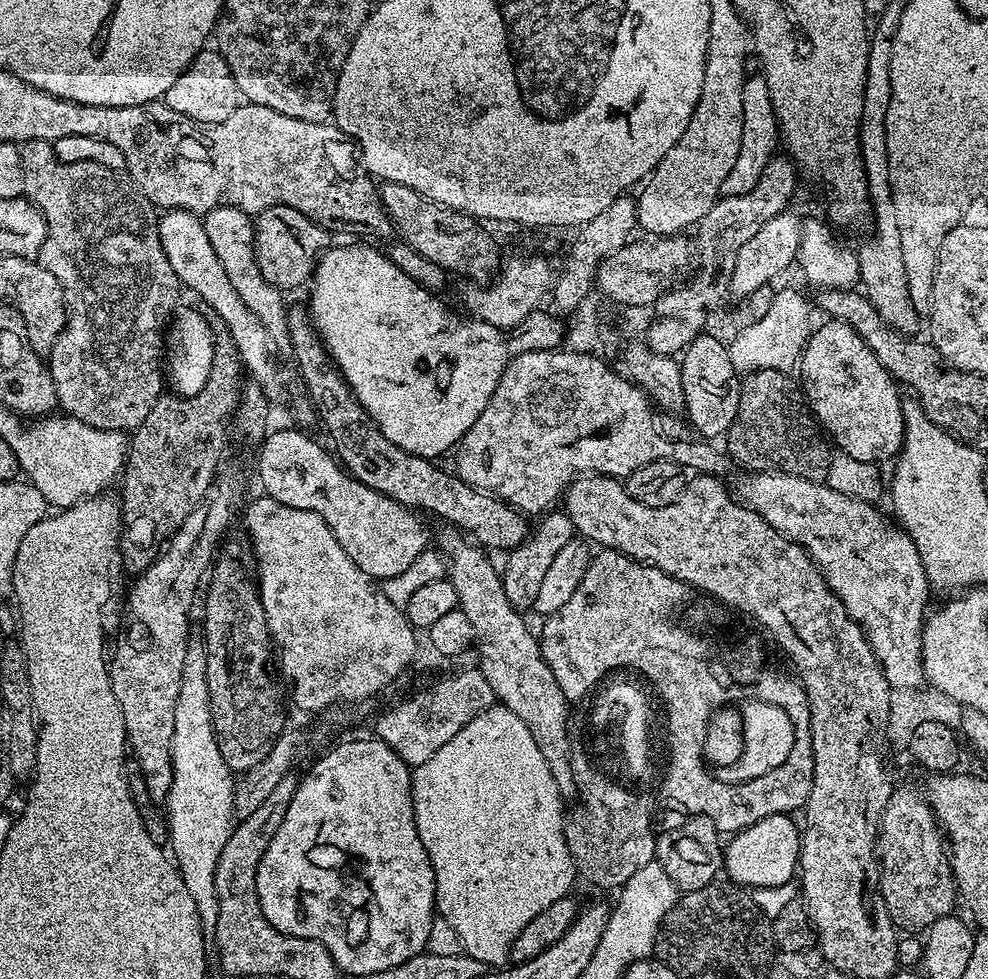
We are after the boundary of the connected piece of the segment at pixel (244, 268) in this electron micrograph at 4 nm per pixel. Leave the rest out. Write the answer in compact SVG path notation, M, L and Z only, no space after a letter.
M218 206L214 210L203 213L206 238L210 238L210 246L214 246L214 254L218 254L218 262L226 270L230 283L242 298L246 310L262 322L268 332L268 339L277 349L289 347L288 342L288 311L286 309L285 293L270 286L266 278L262 278L262 270L258 270L258 258L254 254L254 220L249 213L238 210L234 206Z

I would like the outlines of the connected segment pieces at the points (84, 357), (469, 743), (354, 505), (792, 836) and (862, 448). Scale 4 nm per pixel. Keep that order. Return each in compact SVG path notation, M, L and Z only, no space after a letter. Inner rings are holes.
M28 140L19 145L19 149L22 154L22 175L26 178L24 196L31 200L38 211L44 215L44 221L48 223L48 237L42 246L39 259L47 262L52 273L59 276L65 285L76 284L76 308L74 304L75 324L77 320L76 340L61 338L50 353L50 359L52 359L52 364L50 360L50 371L56 387L57 405L67 415L86 422L98 430L110 430L111 432L134 430L146 418L146 414L150 414L154 402L160 399L162 395L160 387L165 387L166 376L162 371L162 353L166 348L166 325L169 323L172 313L176 311L178 307L176 299L179 298L180 292L182 293L180 279L174 274L174 269L170 266L170 262L162 250L157 209L140 193L140 189L137 188L131 176L124 172L106 170L106 166L98 166L98 162L62 162L54 154L51 144L37 140Z
M493 706L478 714L430 762L415 765L412 772L412 805L414 806L414 822L418 830L418 838L422 838L422 846L426 846L426 854L430 858L430 866L436 879L436 912L439 919L450 922L454 926L454 934L458 934L463 955L480 956L487 950L488 944L507 945L510 934L520 931L534 914L542 914L550 902L548 888L560 888L564 884L564 860L566 864L566 849L564 847L564 817L566 804L554 782L554 774L550 774L550 766L546 766L546 758L542 758L542 750L538 742L534 742L530 730L526 730L526 722L518 718L510 709L503 706Z
M296 428L269 431L259 445L263 495L322 517L334 538L338 538L338 546L346 550L350 562L373 581L383 582L402 574L402 570L429 547L427 526L416 517L419 515L413 509L358 482L344 471L325 445L324 449L318 441L299 432L304 430Z
M774 814L762 818L752 826L742 829L723 845L723 871L728 872L731 883L741 885L749 890L756 888L780 888L788 879L795 877L800 862L800 833L791 815Z
M831 318L823 322L817 332L815 329L809 335L798 361L798 380L806 403L816 423L839 451L858 458L858 462L879 465L880 460L891 461L904 441L901 389L882 362L878 362L874 350L850 325Z

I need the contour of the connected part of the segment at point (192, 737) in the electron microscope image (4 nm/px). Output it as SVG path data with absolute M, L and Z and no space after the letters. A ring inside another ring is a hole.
M196 630L188 638L178 702L174 706L172 781L166 801L166 819L174 867L180 871L182 882L186 882L194 906L198 906L200 925L208 938L215 937L218 926L218 890L214 890L214 870L218 866L218 854L222 854L222 846L226 846L234 827L233 787L234 774L218 750L212 725L210 690L206 686L204 633Z

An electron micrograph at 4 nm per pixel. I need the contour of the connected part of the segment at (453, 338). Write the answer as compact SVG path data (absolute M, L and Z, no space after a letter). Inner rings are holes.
M344 244L341 248L329 247L316 264L316 271L313 272L310 281L311 288L312 297L306 301L306 307L311 315L312 325L316 327L320 341L323 342L332 359L335 360L337 368L356 396L357 402L363 406L366 414L370 414L370 418L378 426L378 430L382 430L382 434L386 434L386 438L390 438L390 442L394 442L394 446L402 446L402 450L406 450L410 454L425 456L430 461L440 458L436 456L442 455L443 452L449 451L448 453L451 453L459 445L466 430L470 430L470 426L474 426L474 422L478 422L478 414L482 414L482 410L486 410L486 402L490 402L508 362L513 361L518 354L528 353L534 348L552 346L558 342L558 336L560 336L560 328L556 328L556 322L548 320L548 316L542 316L542 314L532 314L520 330L511 329L509 332L503 332L499 328L495 328L493 324L488 324L479 318L463 320L458 313L451 312L439 300L440 296L435 291L425 289L414 278L408 277L400 270L380 248L379 250L371 248L368 244Z

